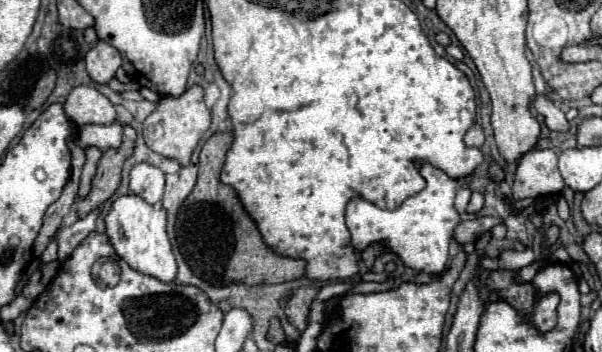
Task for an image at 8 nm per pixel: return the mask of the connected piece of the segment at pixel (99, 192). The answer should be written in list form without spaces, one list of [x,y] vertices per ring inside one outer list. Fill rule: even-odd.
[[[126,126],[124,128],[124,142],[122,142],[122,146],[118,150],[106,150],[102,154],[102,158],[98,162],[98,172],[96,172],[96,176],[92,180],[90,194],[86,198],[80,198],[78,200],[78,208],[76,208],[78,218],[84,218],[94,208],[98,208],[120,186],[122,164],[132,154],[134,140],[136,140],[136,132],[130,126]]]

